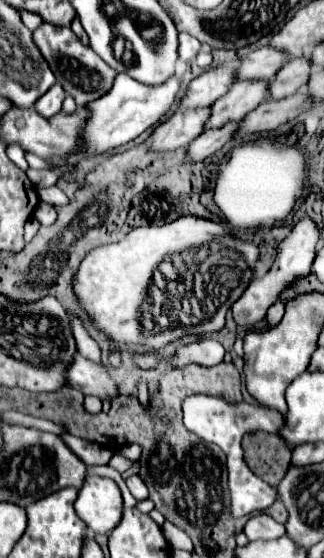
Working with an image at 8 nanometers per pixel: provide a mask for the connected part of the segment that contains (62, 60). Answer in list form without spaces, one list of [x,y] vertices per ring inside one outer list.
[[[42,22],[32,32],[32,38],[38,50],[42,52],[42,56],[46,58],[46,62],[50,64],[50,70],[56,74],[56,80],[60,82],[60,86],[76,100],[78,106],[84,106],[104,96],[110,90],[116,72],[108,64],[104,64],[104,60],[96,52],[82,46],[82,42],[76,38],[76,34],[70,28],[58,28],[58,26]]]

